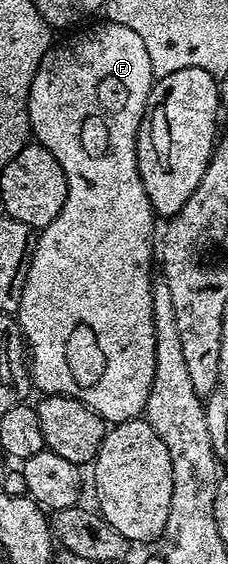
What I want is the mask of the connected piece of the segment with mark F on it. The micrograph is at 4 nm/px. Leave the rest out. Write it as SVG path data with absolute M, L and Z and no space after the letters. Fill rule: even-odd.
M102 22L99 28L77 32L73 33L75 36L71 40L66 40L63 44L55 43L50 51L44 54L36 70L36 78L32 78L28 94L28 114L33 139L44 145L52 154L52 158L56 158L56 162L60 162L60 170L64 170L64 178L68 182L68 194L60 214L49 226L41 229L37 237L32 262L28 266L28 278L24 282L24 294L20 294L16 319L22 328L22 338L28 349L28 367L33 387L37 391L39 388L39 393L47 396L76 398L92 410L96 410L96 414L100 414L103 420L115 425L141 417L145 413L148 394L152 390L152 374L156 374L156 326L152 316L152 275L150 276L150 263L153 260L155 263L156 260L156 213L148 202L148 194L144 190L144 182L138 169L138 131L156 77L152 70L152 62L148 58L148 49L135 32L128 30L128 26Z

